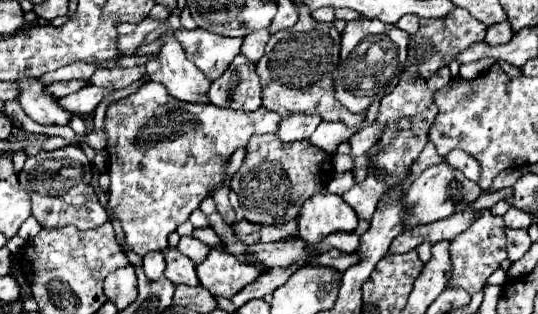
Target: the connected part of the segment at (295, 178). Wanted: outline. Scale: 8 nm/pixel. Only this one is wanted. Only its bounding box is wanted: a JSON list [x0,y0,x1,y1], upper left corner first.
[232,134,332,224]

